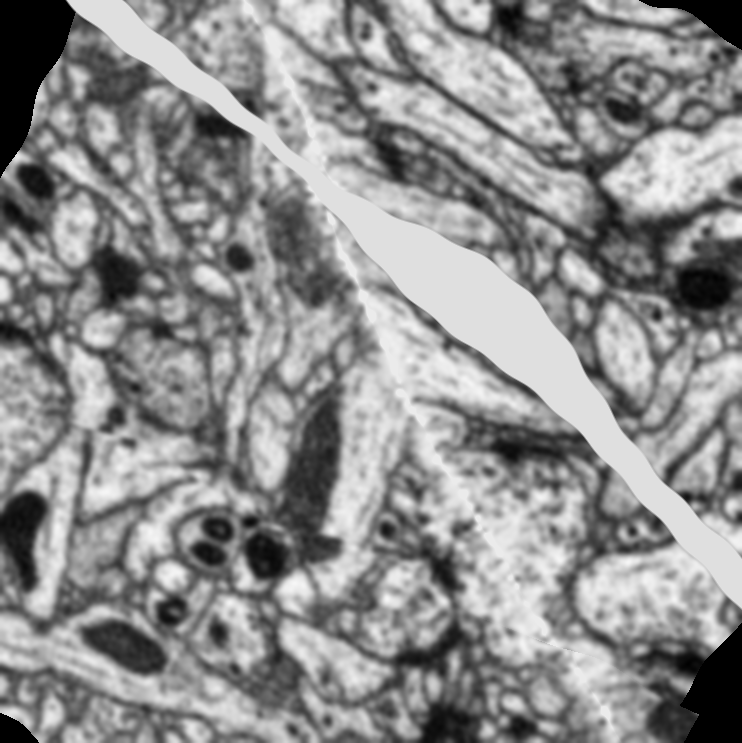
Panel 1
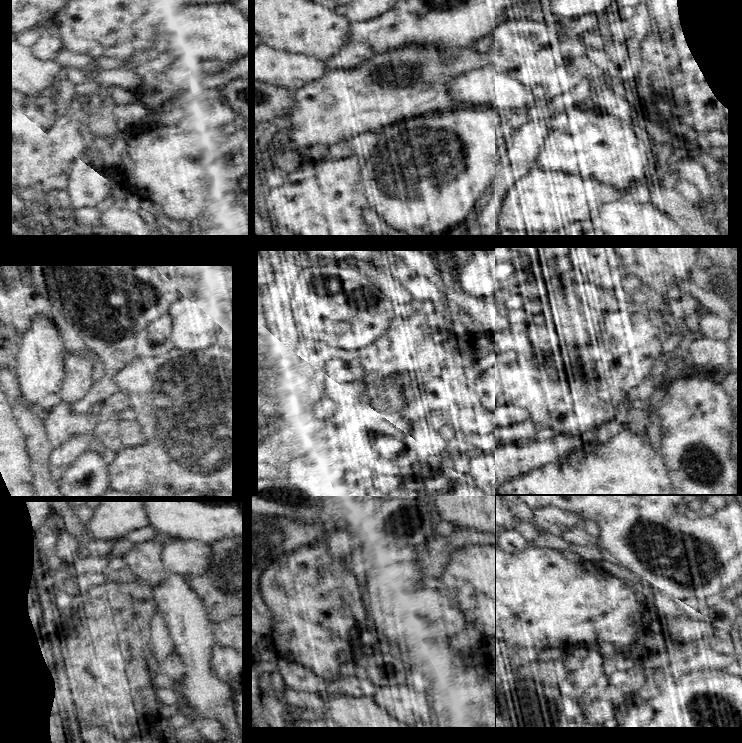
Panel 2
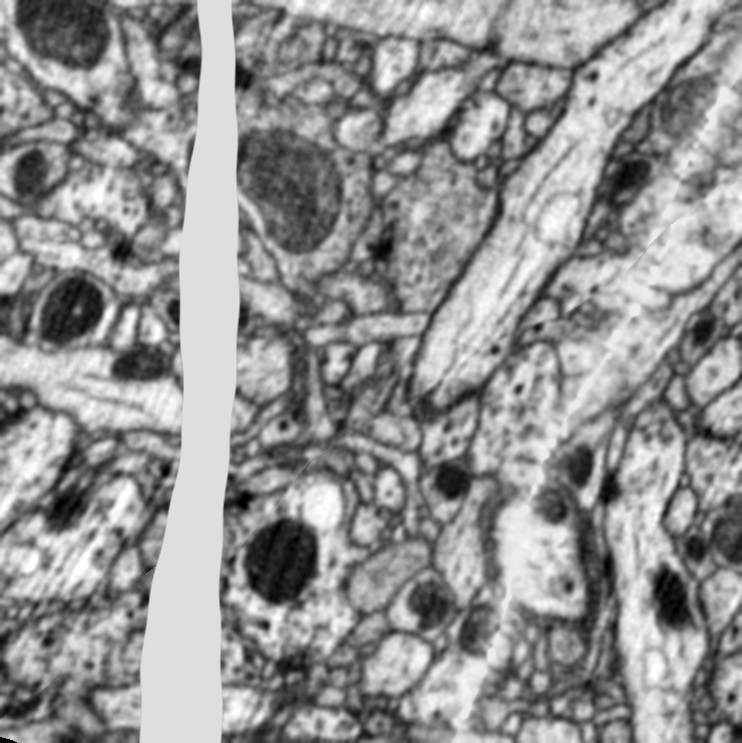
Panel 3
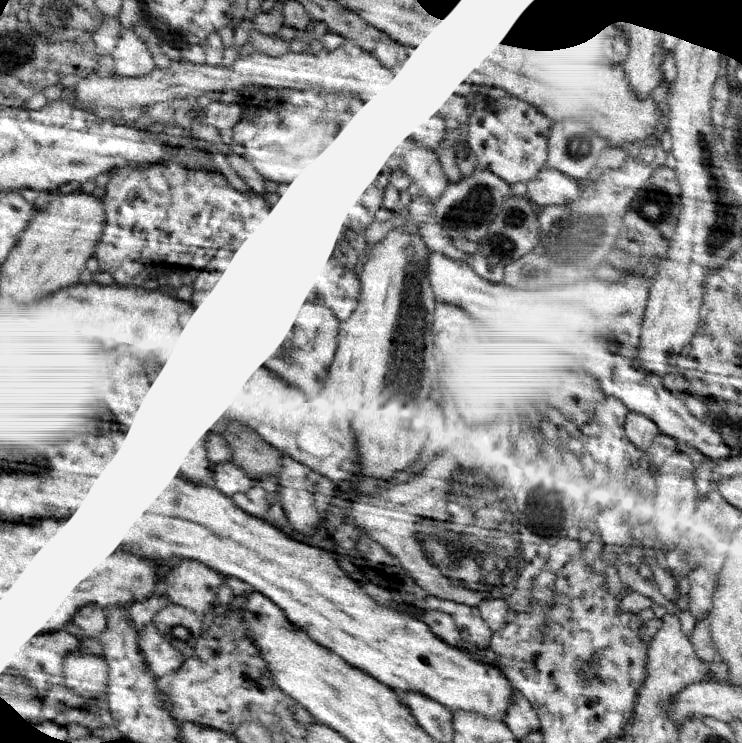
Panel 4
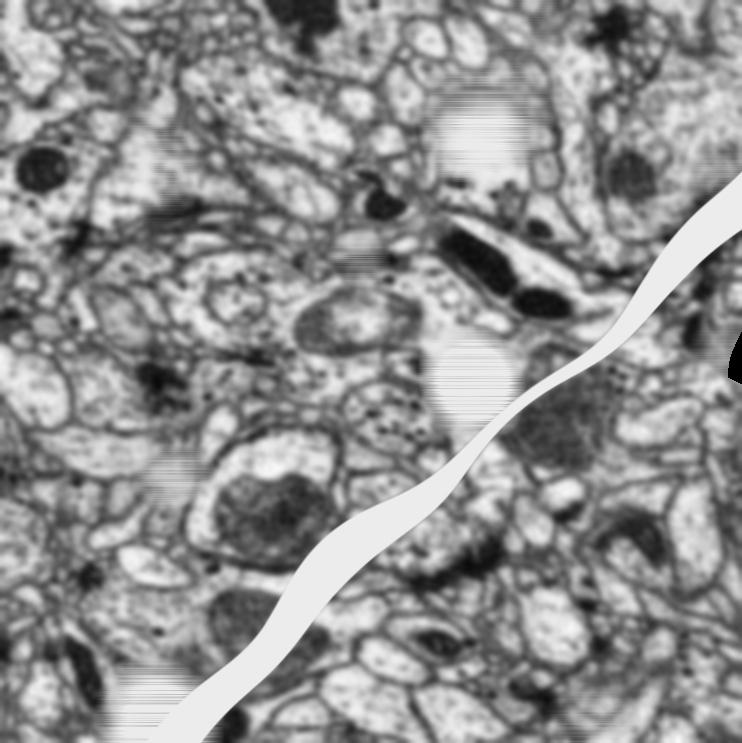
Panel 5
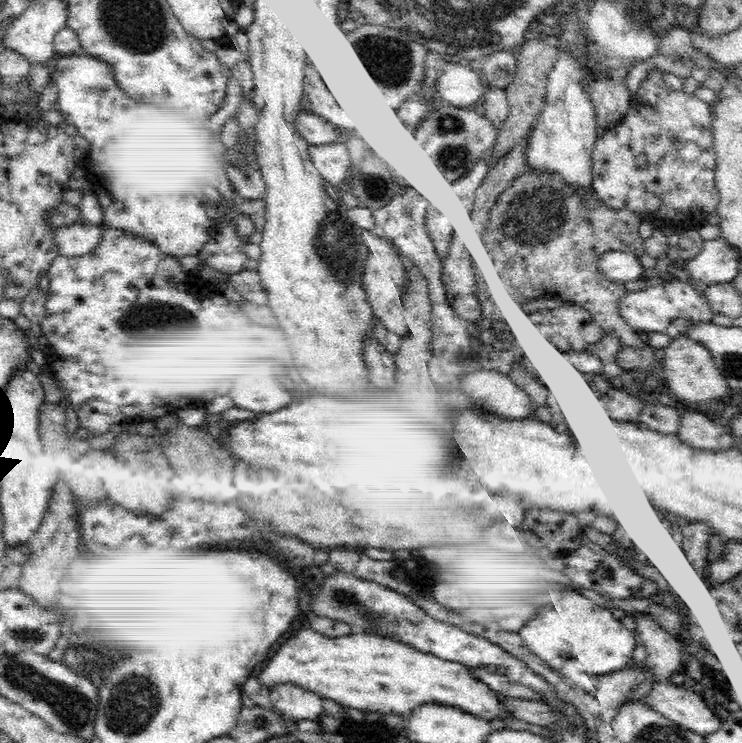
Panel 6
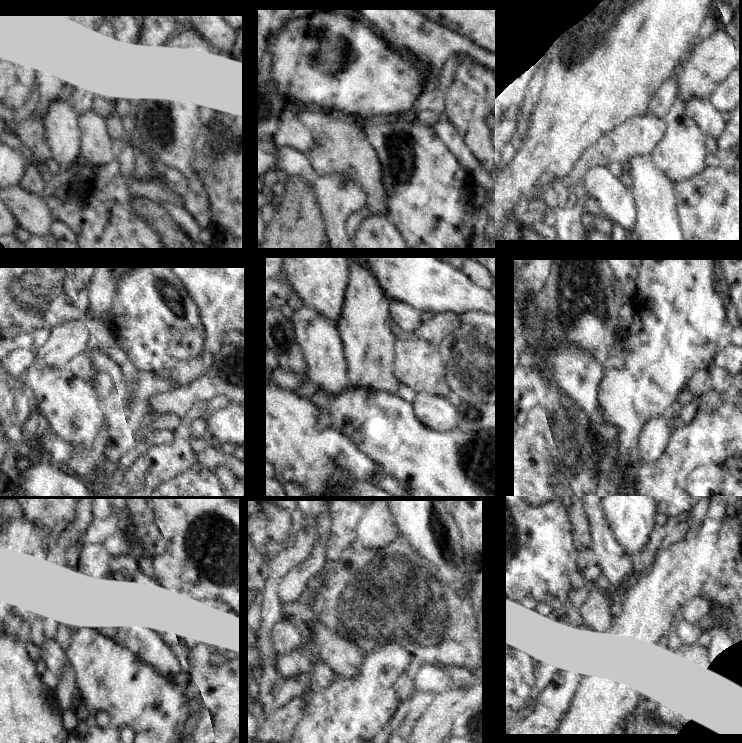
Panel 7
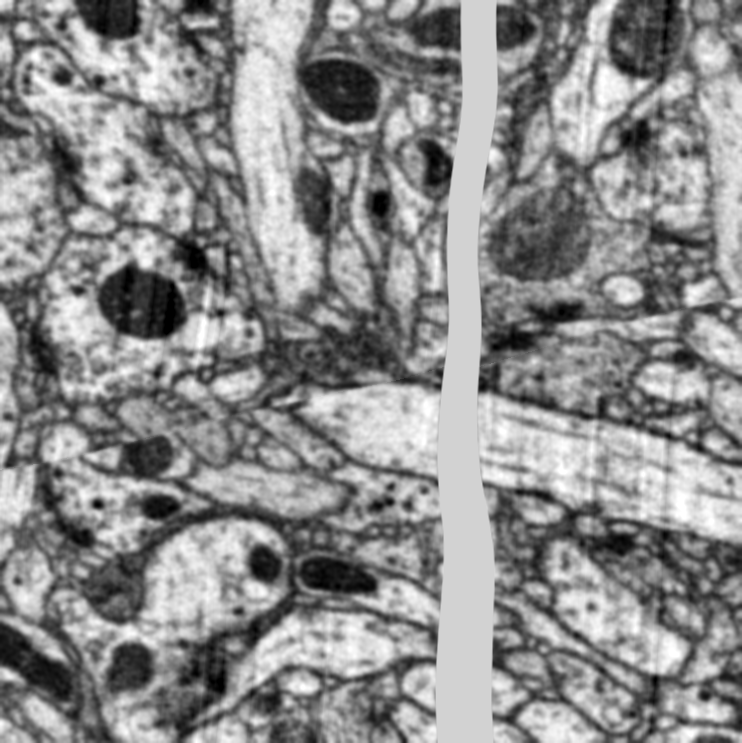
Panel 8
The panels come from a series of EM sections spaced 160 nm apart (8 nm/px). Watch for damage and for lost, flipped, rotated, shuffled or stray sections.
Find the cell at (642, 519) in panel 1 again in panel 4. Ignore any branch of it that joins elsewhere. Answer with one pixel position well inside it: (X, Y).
(9, 215)

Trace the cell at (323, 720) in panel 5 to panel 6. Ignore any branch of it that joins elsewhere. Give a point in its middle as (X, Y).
(299, 705)

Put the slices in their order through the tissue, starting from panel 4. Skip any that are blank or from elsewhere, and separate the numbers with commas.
4, 1, 6, 8, 3, 7, 2, 5

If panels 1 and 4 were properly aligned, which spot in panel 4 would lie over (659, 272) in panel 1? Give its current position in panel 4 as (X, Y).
(84, 437)

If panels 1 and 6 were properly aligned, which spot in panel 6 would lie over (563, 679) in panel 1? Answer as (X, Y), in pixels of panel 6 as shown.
(45, 254)

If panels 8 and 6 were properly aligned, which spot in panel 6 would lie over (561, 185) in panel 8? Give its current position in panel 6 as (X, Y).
(559, 160)

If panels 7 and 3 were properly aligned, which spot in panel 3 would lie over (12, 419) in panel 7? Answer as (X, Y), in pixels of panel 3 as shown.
(303, 303)

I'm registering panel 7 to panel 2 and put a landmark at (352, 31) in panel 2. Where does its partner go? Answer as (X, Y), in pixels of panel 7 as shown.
(401, 412)

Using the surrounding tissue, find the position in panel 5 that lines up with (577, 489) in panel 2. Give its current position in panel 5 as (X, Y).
(177, 180)

